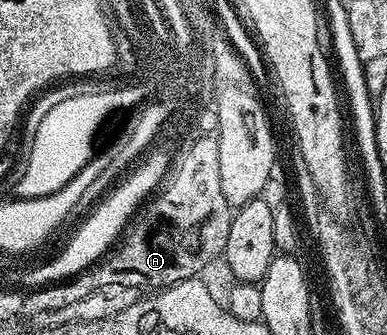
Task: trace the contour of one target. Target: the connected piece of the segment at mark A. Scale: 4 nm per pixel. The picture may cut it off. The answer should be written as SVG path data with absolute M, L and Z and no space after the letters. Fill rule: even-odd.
M201 134L198 137L198 140L191 141L189 145L185 144L177 152L163 187L137 210L113 247L99 261L77 275L30 291L30 296L25 296L23 300L24 315L35 318L44 312L60 310L63 306L87 298L87 294L95 294L95 290L103 290L103 286L131 286L138 290L170 288L172 284L200 277L201 271L216 256L218 259L224 253L233 212L227 198L223 198L223 182L219 178L219 146L212 135Z

